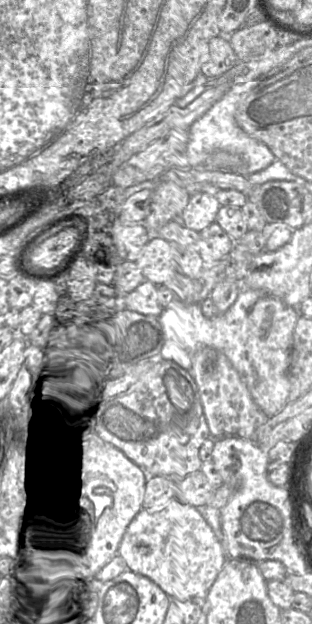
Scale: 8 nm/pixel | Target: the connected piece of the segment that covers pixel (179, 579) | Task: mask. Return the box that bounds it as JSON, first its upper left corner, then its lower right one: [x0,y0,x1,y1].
[117,500,228,601]

